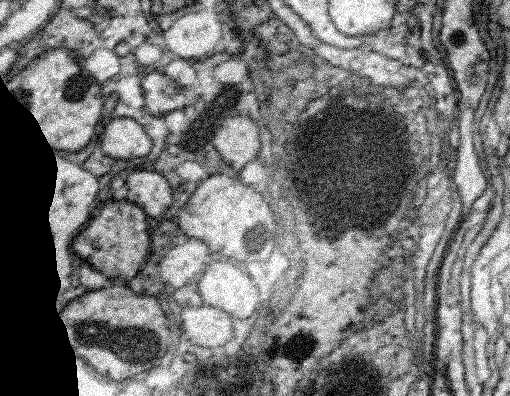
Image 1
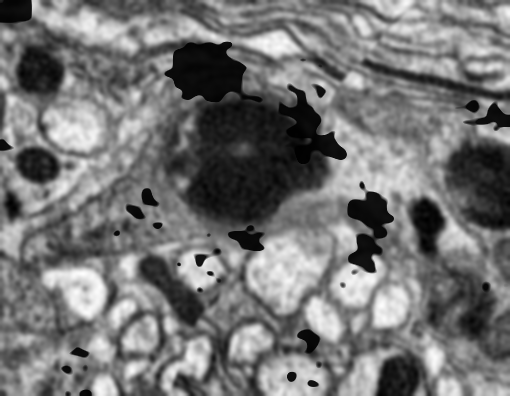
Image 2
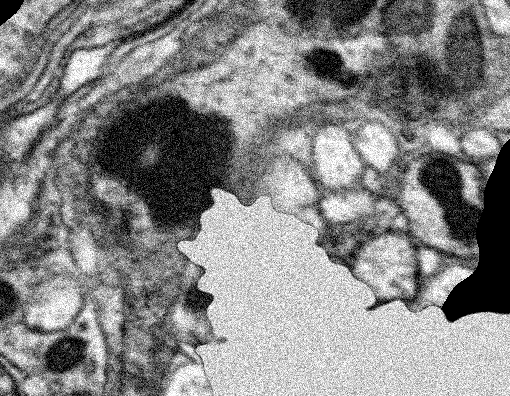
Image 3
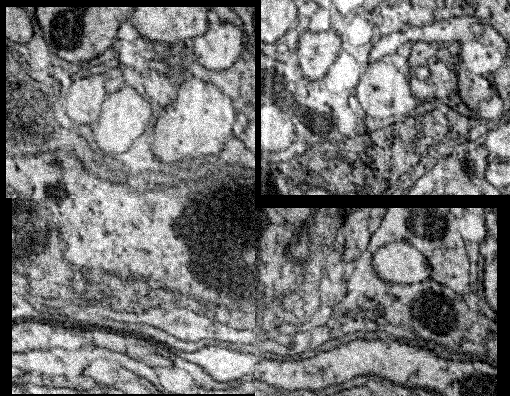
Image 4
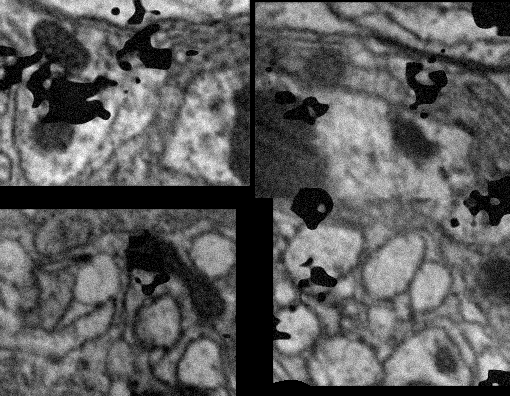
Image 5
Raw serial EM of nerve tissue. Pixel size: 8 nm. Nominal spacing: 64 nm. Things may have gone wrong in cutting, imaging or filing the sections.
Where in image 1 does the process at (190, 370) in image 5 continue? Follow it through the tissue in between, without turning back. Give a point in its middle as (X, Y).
(124, 139)

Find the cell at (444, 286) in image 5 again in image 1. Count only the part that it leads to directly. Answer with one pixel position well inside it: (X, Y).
(208, 328)

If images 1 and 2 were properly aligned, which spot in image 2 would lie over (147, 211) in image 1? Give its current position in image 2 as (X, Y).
(267, 345)

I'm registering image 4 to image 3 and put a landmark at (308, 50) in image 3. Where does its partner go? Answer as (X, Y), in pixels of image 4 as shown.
(66, 208)

